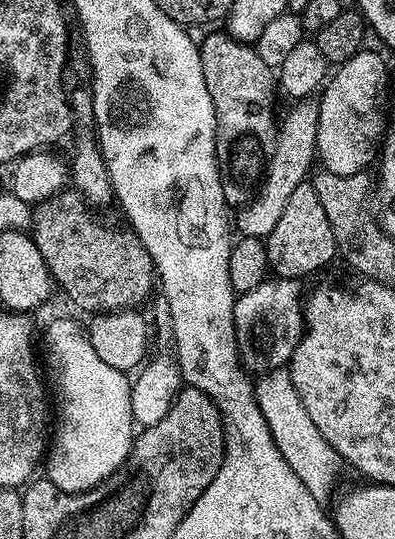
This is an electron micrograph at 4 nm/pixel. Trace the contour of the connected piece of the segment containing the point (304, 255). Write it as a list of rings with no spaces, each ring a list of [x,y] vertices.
[[[304,181],[294,188],[290,201],[282,211],[278,224],[274,224],[274,232],[266,239],[268,248],[268,268],[275,277],[304,280],[307,274],[320,270],[338,251],[334,232],[330,228],[330,220],[326,220],[326,211],[322,209],[322,200],[318,200],[318,192],[314,192],[311,181]]]

